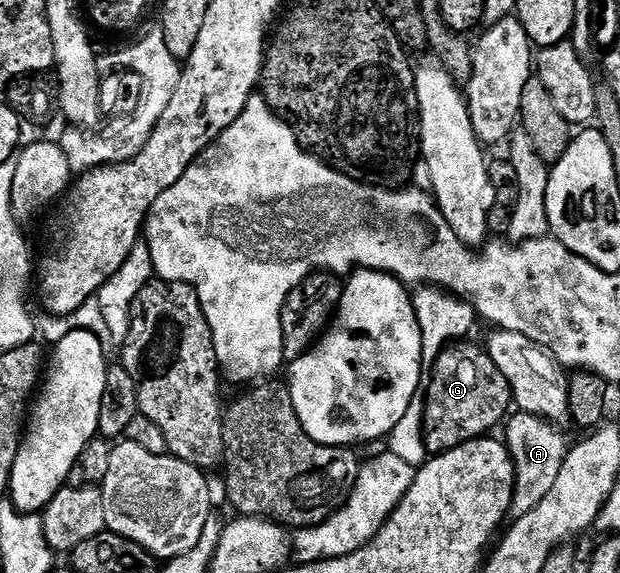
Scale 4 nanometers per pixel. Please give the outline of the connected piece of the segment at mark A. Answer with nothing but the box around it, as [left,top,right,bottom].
[502,412,566,518]

